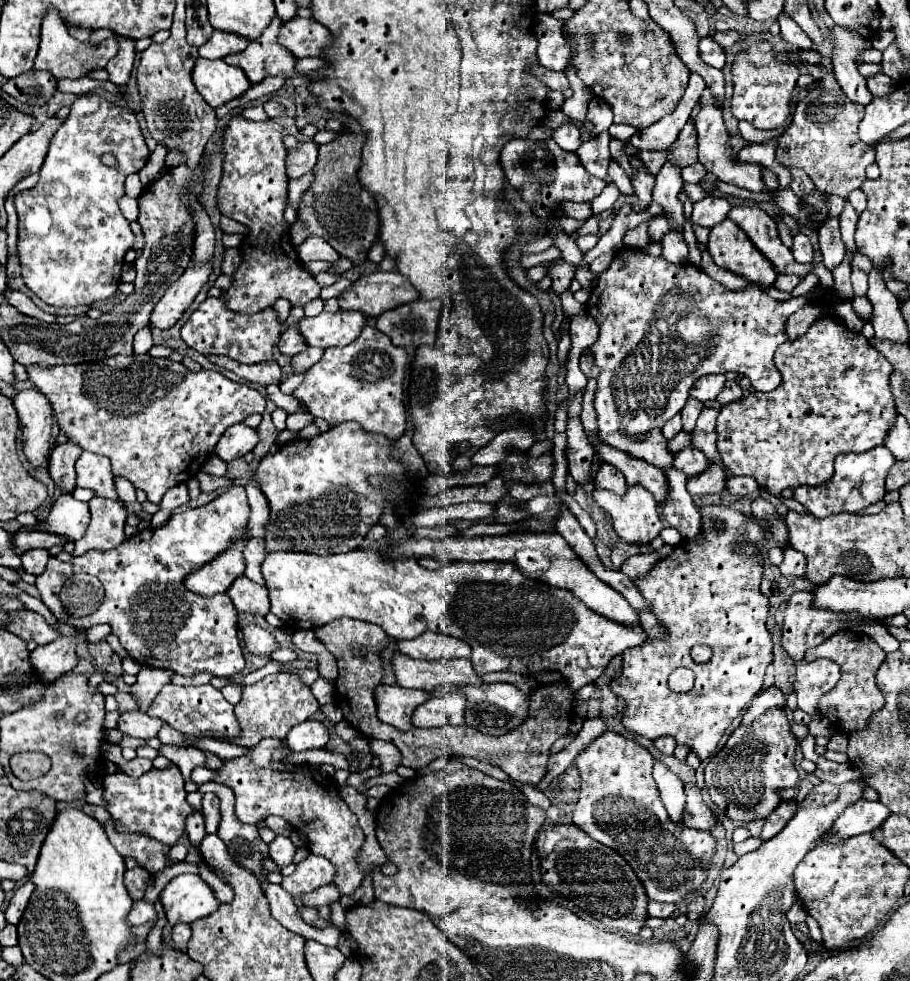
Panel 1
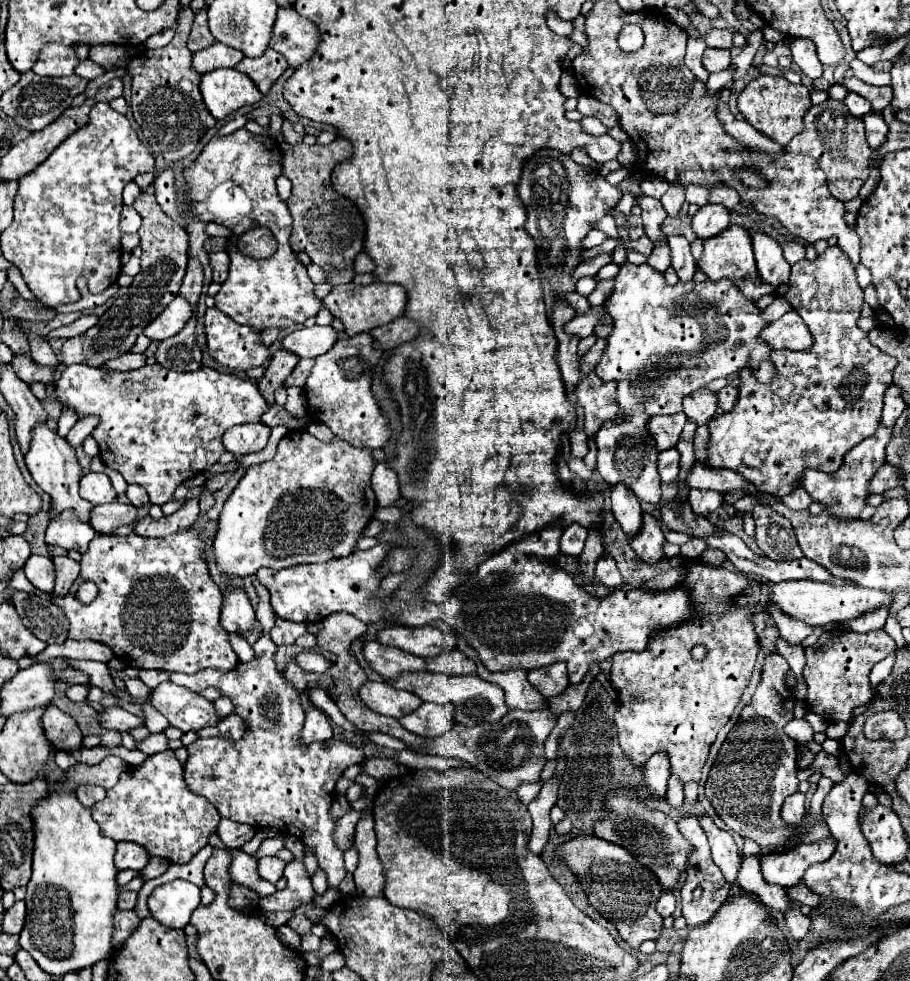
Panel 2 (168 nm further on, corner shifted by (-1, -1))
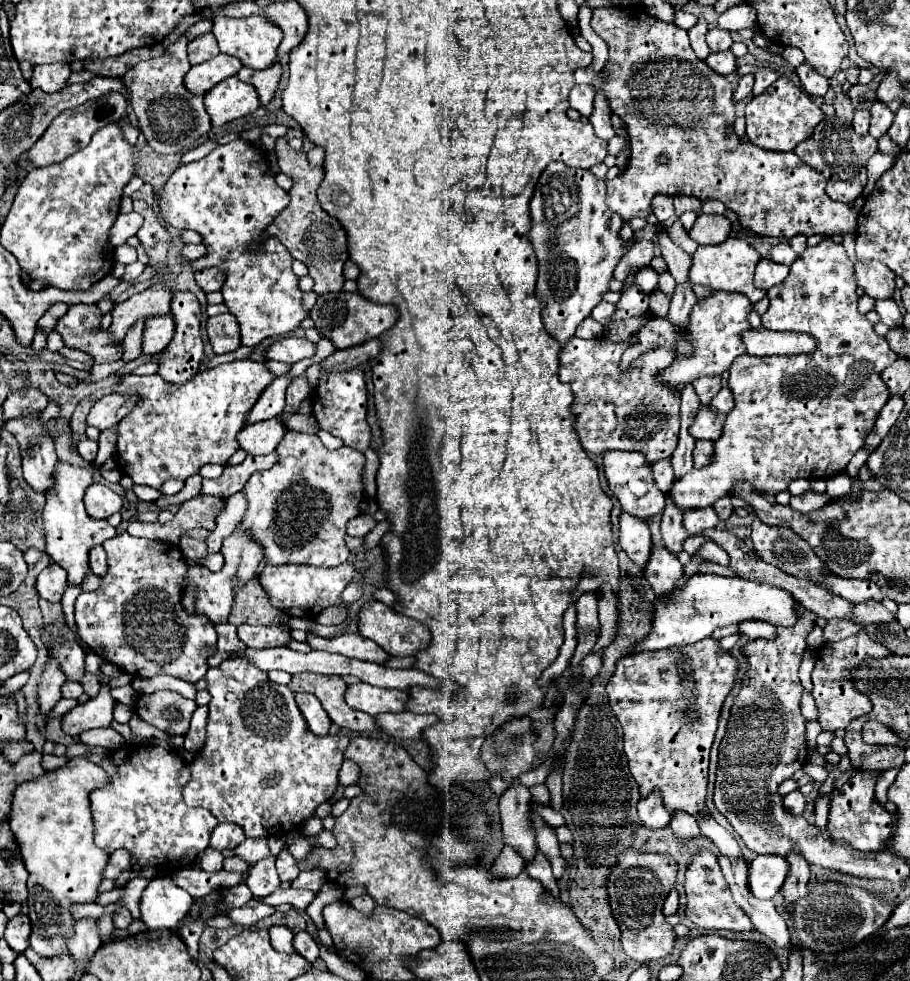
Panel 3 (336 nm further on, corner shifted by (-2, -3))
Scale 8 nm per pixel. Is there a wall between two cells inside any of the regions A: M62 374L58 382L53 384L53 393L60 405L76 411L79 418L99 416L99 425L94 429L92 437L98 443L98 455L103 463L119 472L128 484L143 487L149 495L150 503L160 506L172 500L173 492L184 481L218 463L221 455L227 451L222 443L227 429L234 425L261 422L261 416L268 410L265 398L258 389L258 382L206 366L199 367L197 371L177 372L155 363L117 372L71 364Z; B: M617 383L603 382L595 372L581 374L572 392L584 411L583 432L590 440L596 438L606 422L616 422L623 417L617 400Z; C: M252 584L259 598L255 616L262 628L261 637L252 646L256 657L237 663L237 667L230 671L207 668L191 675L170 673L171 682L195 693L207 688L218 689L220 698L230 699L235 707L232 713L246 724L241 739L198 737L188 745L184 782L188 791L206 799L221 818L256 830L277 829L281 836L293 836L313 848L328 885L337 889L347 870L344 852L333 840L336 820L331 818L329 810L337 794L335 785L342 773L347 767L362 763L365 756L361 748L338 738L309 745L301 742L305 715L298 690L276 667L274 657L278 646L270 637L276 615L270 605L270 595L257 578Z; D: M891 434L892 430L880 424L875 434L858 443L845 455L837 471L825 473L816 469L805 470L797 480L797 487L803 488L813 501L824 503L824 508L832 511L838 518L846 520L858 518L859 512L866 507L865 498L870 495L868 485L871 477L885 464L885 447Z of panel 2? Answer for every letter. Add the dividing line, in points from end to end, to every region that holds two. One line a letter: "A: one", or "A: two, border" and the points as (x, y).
A: one
B: one
C: one
D: one

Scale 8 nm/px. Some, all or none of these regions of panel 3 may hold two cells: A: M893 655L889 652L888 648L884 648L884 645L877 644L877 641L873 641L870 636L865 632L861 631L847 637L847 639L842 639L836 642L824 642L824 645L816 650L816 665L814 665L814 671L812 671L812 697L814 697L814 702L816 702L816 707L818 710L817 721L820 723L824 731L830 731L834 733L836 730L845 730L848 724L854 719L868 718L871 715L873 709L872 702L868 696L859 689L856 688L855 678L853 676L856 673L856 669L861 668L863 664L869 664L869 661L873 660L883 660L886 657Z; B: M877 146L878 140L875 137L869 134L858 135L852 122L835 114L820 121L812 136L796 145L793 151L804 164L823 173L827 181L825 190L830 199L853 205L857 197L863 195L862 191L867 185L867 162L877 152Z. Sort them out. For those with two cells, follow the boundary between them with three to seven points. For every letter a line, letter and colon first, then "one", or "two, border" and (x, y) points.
A: one
B: one

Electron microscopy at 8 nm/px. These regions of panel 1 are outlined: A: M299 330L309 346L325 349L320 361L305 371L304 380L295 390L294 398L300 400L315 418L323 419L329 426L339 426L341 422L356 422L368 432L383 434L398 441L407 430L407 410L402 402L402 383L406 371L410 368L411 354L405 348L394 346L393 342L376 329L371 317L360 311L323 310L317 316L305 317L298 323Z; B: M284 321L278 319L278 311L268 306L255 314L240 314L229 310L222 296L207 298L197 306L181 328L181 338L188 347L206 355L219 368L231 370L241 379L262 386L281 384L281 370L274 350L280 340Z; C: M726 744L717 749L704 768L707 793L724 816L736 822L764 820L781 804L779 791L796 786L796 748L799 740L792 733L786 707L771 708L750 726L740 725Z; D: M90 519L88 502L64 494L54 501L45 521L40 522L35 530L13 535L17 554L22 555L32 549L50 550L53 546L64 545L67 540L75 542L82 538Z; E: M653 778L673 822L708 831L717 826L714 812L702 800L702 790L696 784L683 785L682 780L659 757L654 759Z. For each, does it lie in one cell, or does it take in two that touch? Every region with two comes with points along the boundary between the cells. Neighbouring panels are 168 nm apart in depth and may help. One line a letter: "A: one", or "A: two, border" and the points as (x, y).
A: two, border (372, 322), (369, 322), (346, 345), (331, 346), (325, 349)
B: two, border (206, 355), (210, 353), (221, 354), (247, 364), (264, 361), (275, 362)
C: one
D: two, border (36, 529), (55, 532), (67, 539)
E: two, border (683, 785), (685, 798), (681, 809), (680, 819), (682, 822)

